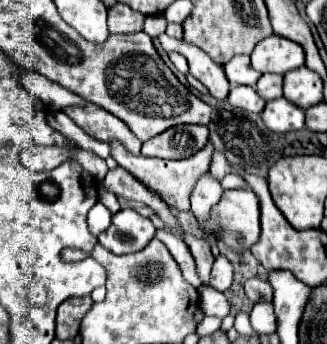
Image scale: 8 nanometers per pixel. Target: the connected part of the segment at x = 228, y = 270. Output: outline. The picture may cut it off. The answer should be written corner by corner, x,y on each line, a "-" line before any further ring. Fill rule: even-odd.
219,254
215,258
215,264
213,264
209,286
223,292
223,290
227,290
231,286
231,282
233,282
233,264
227,260
227,256

